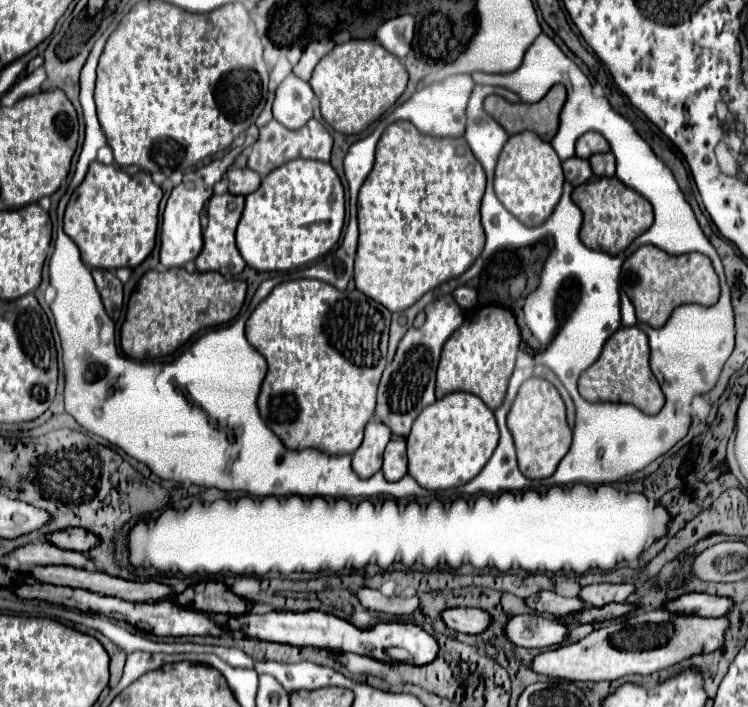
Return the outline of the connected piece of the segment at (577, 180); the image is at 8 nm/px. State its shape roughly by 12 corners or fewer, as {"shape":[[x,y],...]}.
{"shape":[[568,158],[564,176],[572,186],[580,186],[592,176],[588,160]]}

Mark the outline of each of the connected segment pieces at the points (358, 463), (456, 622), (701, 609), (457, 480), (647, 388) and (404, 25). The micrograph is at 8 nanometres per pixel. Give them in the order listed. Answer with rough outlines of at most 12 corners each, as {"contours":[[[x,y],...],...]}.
{"contours":[[[370,420],[352,470],[370,478],[382,468],[390,428]],[[450,608],[442,620],[456,632],[482,634],[492,616],[480,608]],[[684,594],[666,604],[672,612],[706,618],[726,616],[732,600],[712,594]],[[452,392],[416,418],[408,474],[464,486],[498,444],[494,412]],[[622,326],[580,376],[588,402],[658,414],[648,336]],[[410,14],[384,22],[374,38],[404,58],[414,38]]]}

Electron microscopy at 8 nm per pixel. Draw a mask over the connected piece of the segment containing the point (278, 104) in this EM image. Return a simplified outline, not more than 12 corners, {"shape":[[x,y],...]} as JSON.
{"shape":[[290,74],[276,90],[274,118],[298,130],[312,118],[314,92]]}

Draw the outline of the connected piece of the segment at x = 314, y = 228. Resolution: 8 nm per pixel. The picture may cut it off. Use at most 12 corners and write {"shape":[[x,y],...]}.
{"shape":[[292,160],[246,196],[248,266],[326,256],[344,226],[328,162]]}

